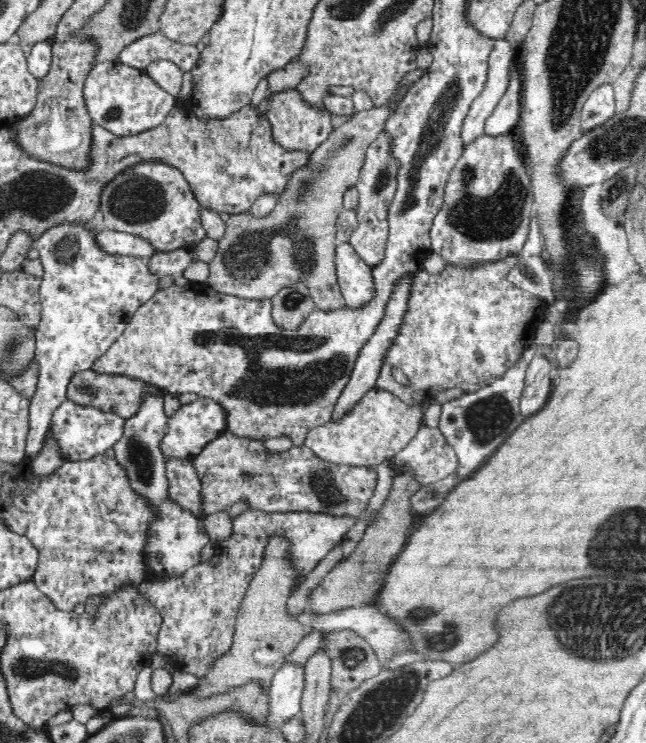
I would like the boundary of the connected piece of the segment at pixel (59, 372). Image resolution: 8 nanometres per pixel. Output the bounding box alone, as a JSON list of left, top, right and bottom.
[26,222,160,460]

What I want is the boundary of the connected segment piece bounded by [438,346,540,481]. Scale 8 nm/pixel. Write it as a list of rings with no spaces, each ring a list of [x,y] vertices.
[[[528,346],[520,355],[517,363],[500,380],[496,380],[476,392],[460,394],[460,396],[441,404],[438,427],[458,455],[458,466],[454,470],[454,474],[459,476],[459,481],[474,474],[475,470],[478,470],[488,460],[488,457],[524,422],[525,417],[520,414],[520,397],[524,389],[528,364],[539,351],[535,346]]]

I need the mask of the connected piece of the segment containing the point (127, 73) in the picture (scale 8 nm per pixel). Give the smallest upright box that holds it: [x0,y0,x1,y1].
[83,58,178,135]

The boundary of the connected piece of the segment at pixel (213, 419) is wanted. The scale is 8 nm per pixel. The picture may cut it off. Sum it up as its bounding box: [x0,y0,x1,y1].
[161,398,225,458]

